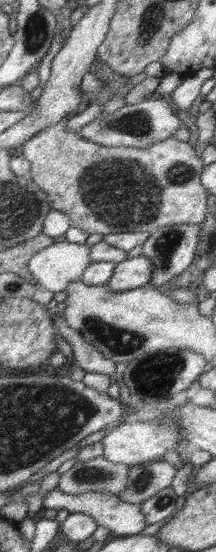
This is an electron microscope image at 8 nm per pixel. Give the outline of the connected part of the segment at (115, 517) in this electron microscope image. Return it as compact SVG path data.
M56 486L51 491L48 491L42 500L44 509L67 509L71 513L84 513L90 515L96 524L101 527L106 527L112 535L132 536L142 532L148 527L146 515L142 514L141 505L122 504L122 501L112 494L104 492L84 492L77 496L72 496L68 492L61 492Z

